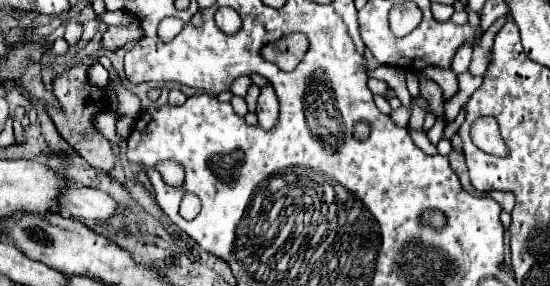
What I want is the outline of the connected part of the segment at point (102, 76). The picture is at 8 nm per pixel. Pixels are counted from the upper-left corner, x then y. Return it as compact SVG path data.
M94 62L88 70L88 80L92 82L92 86L98 86L98 88L106 88L106 82L108 82L108 70L100 64L100 62Z

